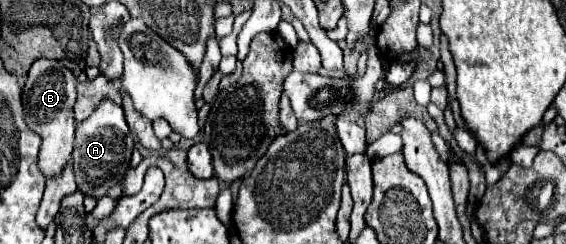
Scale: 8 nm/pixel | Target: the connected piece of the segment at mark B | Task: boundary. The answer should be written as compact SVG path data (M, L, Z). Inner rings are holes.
M37 59L31 69L27 83L23 87L23 109L25 109L25 123L27 127L43 139L39 151L39 167L45 177L57 177L65 169L71 159L73 141L75 141L75 87L77 77L61 63L49 59Z

